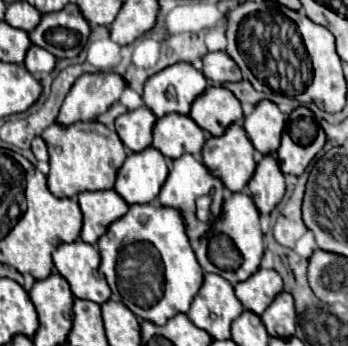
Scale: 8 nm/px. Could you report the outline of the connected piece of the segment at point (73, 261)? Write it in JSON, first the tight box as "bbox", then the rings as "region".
{"bbox":[54,240,110,304],"region":[[[82,240],[60,244],[54,252],[56,272],[62,274],[76,298],[104,304],[110,300],[110,288],[100,272],[100,252]]]}

